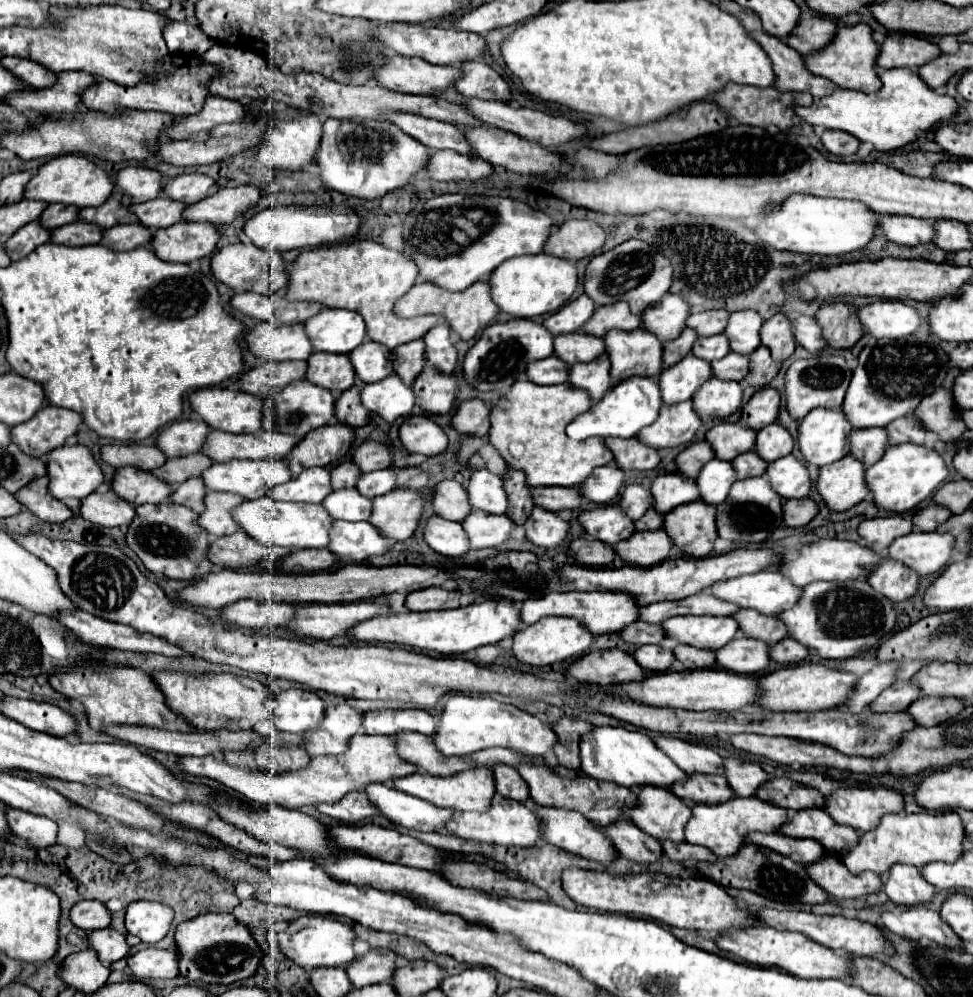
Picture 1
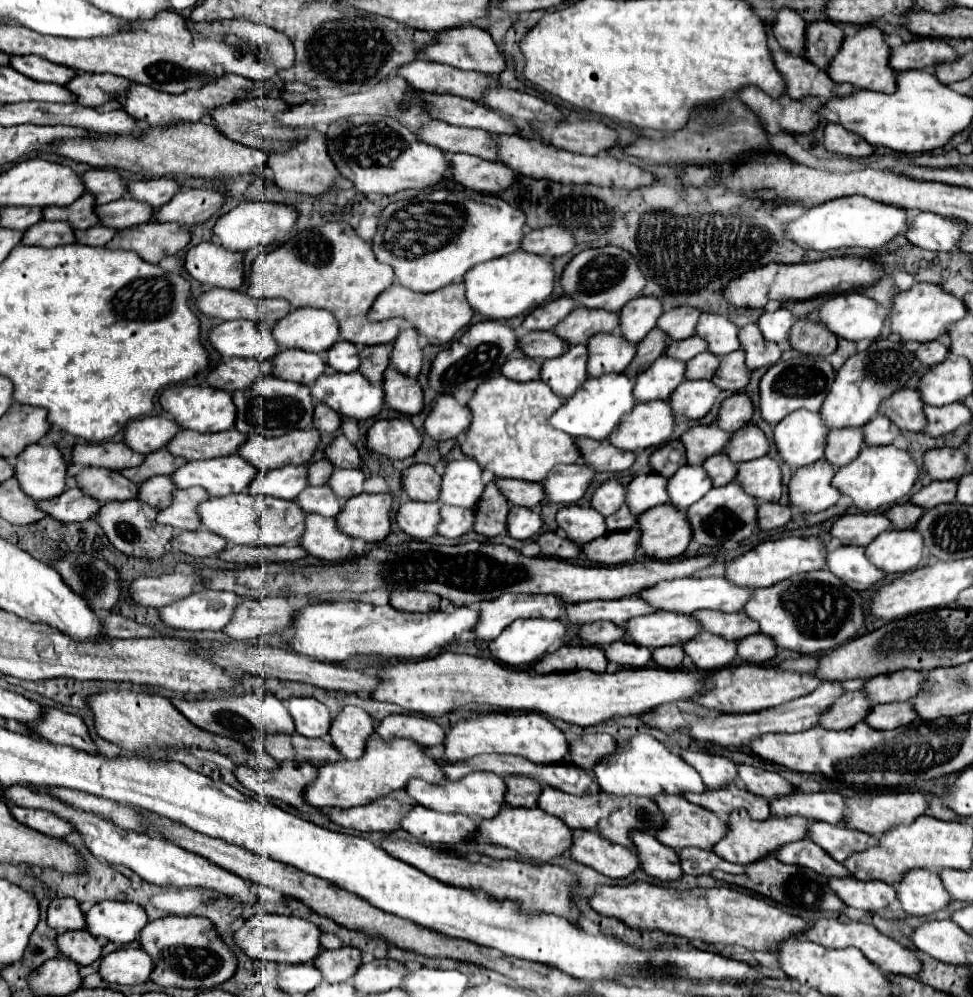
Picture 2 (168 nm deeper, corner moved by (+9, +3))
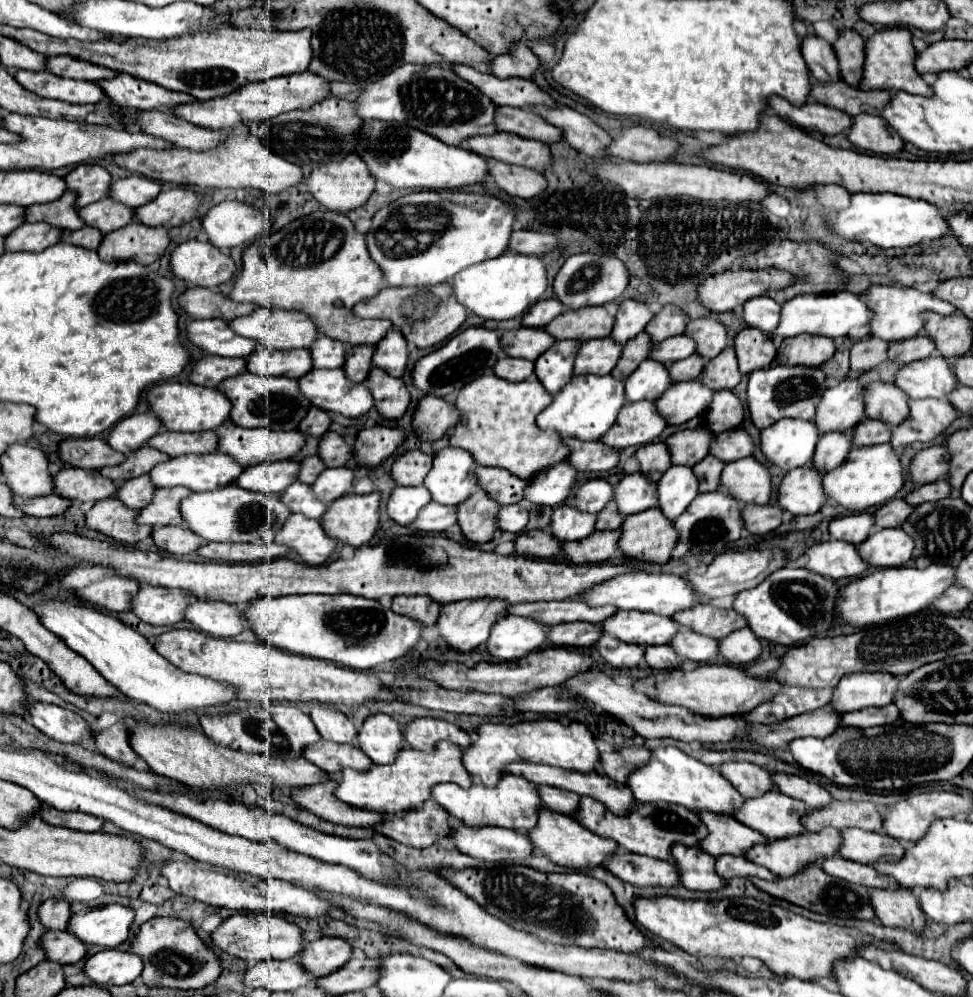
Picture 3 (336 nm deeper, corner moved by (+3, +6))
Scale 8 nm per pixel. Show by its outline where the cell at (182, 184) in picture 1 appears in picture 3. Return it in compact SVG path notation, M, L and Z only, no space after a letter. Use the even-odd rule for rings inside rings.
M133 174L129 178L115 180L111 184L109 196L117 202L123 202L123 204L131 206L131 208L139 208L139 206L149 204L151 200L155 200L155 196L159 196L159 192L161 192L159 182Z

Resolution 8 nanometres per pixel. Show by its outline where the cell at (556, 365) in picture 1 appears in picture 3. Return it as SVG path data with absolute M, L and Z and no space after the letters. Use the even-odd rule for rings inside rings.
M507 356L507 358L499 360L499 364L495 364L493 372L499 378L505 378L509 382L523 382L523 380L527 380L527 378L533 376L535 368L533 368L533 362L529 362L529 360Z

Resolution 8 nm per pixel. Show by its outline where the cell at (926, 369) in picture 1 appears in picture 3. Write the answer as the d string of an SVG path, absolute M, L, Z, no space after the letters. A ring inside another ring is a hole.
M867 374L845 378L823 394L815 416L815 424L821 432L845 432L855 428L865 418L863 390L867 382Z

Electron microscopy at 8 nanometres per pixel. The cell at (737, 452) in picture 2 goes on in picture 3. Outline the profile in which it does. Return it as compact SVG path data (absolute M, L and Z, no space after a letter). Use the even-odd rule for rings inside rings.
M735 428L731 432L717 434L709 452L713 452L713 456L717 456L723 462L735 462L753 456L753 450L755 450L755 442L751 434L743 428Z

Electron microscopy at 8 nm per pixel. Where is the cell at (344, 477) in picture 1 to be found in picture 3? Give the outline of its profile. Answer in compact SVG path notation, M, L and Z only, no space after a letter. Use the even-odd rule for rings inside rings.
M311 456L311 458L305 458L301 462L301 472L299 472L299 480L305 482L305 484L313 484L317 480L317 476L325 470L325 464L319 456Z

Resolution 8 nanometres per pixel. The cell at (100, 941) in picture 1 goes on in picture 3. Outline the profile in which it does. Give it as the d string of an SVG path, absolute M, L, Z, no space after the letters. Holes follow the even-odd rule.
M45 932L43 948L47 950L47 960L59 964L75 964L87 956L87 944L83 944L77 936L71 936L71 932Z

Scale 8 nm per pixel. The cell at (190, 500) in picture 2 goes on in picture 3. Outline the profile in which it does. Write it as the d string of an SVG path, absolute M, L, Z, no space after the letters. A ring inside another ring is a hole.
M157 488L153 502L139 512L137 522L153 528L183 524L183 516L179 516L179 500L187 498L189 494L189 488Z

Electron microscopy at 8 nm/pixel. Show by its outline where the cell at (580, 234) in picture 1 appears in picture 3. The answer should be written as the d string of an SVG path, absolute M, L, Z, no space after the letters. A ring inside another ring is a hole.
M519 230L513 232L511 240L509 240L509 250L511 252L519 252L519 254L547 254L551 250L555 250L557 246L557 238L545 232L533 232L533 230Z

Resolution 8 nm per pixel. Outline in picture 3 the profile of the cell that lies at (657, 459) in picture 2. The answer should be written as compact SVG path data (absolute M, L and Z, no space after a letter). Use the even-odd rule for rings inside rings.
M653 442L641 446L635 458L641 464L641 472L653 482L659 482L659 476L663 476L667 468L671 468L671 452L665 442Z

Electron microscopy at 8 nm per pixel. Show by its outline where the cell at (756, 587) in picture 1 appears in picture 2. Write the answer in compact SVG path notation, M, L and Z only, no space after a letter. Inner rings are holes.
M707 577L707 579L671 579L671 581L661 581L655 587L641 589L635 593L639 599L649 603L657 611L671 611L677 615L691 615L693 611L699 609L713 609L713 611L723 611L723 613L733 613L733 611L743 611L743 605L749 601L749 595L753 591L745 587L733 587L723 577Z

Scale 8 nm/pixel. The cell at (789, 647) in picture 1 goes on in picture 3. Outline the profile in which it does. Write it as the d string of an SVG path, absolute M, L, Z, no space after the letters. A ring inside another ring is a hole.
M751 628L735 630L727 638L719 640L719 656L729 664L751 664L761 656L761 652L761 640L751 632Z

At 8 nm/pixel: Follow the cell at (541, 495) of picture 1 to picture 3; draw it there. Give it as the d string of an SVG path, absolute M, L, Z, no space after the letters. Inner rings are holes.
M479 466L475 470L479 486L483 490L487 490L487 494L497 500L501 506L507 504L517 504L523 500L523 490L529 482L519 480L517 476L513 476L511 472L503 470L503 468L485 468Z

